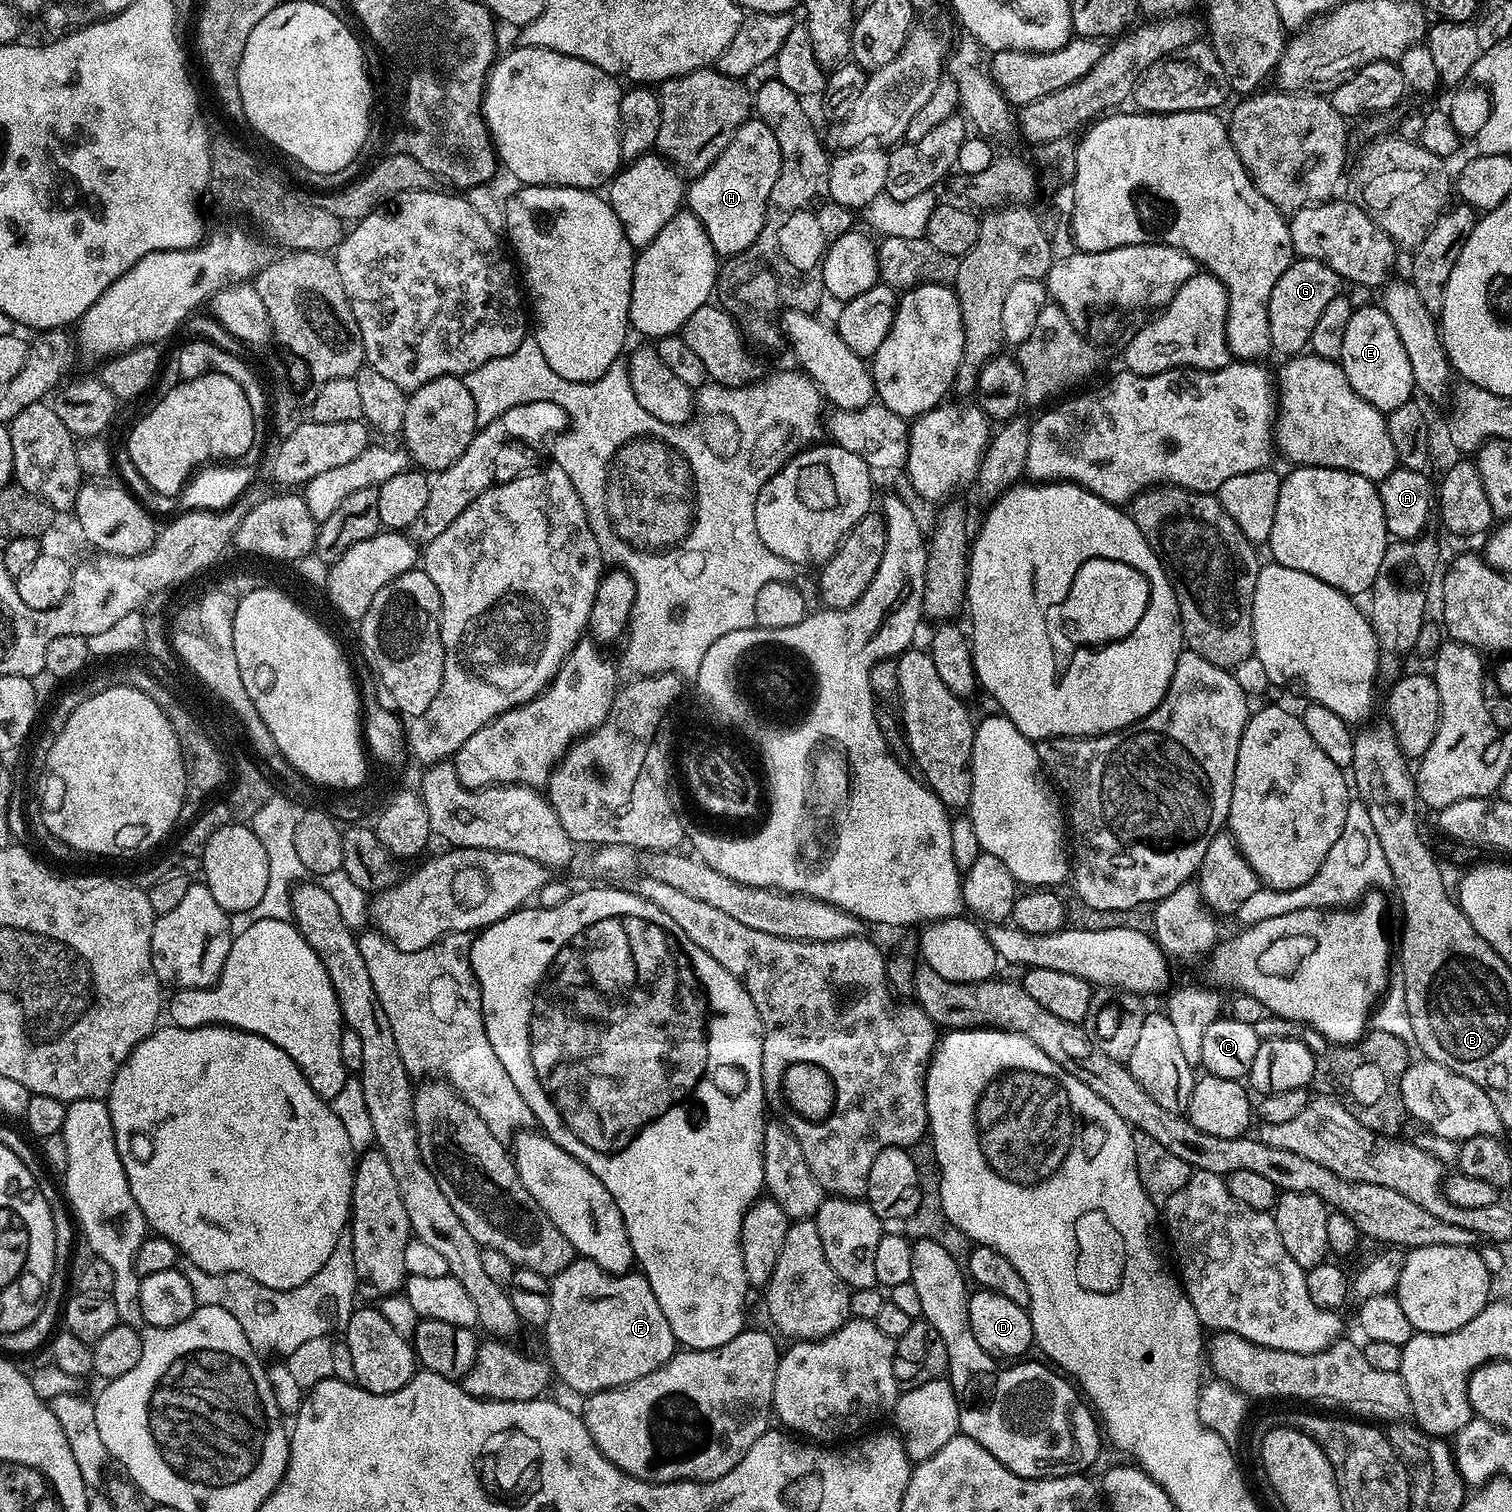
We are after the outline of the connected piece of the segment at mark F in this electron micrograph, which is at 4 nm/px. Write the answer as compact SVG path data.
M577 1258L551 1277L550 1283L550 1318L542 1325L544 1344L548 1347L546 1359L555 1379L560 1379L566 1387L579 1394L591 1394L626 1386L638 1382L638 1378L646 1378L646 1374L658 1370L676 1355L678 1345L670 1330L670 1322L666 1322L666 1314L662 1314L662 1306L658 1306L658 1298L654 1298L654 1290L650 1290L650 1282L643 1272L607 1272L592 1260Z

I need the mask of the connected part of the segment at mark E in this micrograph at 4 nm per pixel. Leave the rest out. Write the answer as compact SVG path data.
M1379 306L1373 308L1357 307L1353 311L1350 323L1346 326L1346 338L1342 338L1342 354L1339 364L1350 382L1354 386L1356 393L1370 406L1374 406L1379 412L1389 413L1398 410L1398 406L1409 403L1416 392L1416 383L1414 382L1414 370L1410 370L1410 358L1406 358L1406 350L1402 346L1402 338L1398 338L1398 330L1394 330L1394 322L1384 309Z

